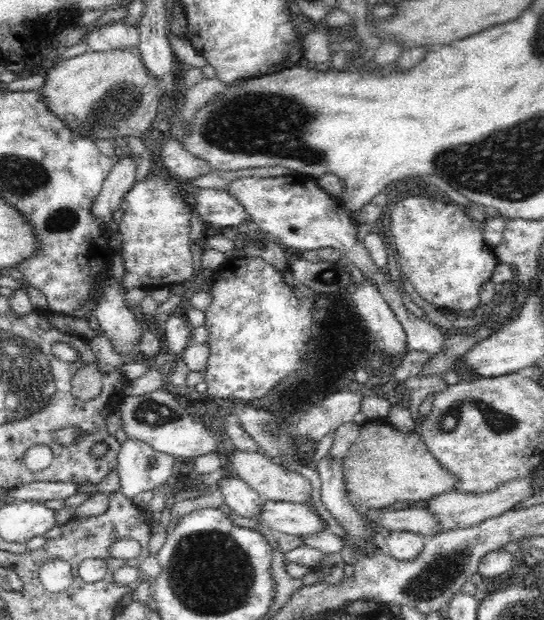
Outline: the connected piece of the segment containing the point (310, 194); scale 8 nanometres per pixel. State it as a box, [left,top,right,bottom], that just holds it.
[225,172,448,356]

